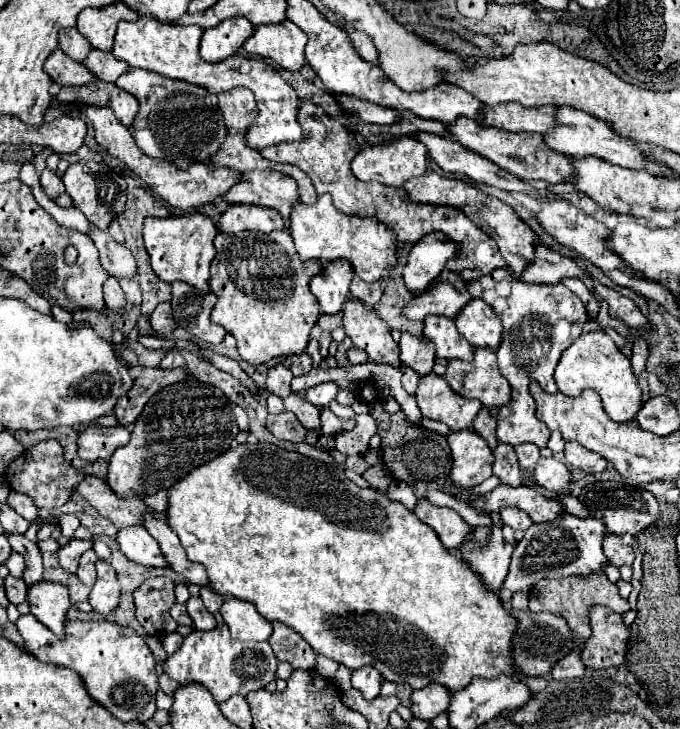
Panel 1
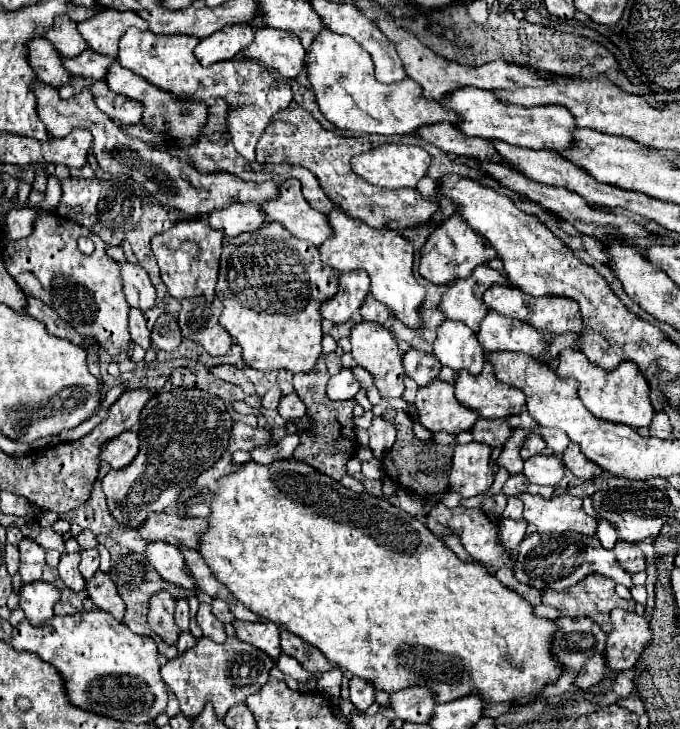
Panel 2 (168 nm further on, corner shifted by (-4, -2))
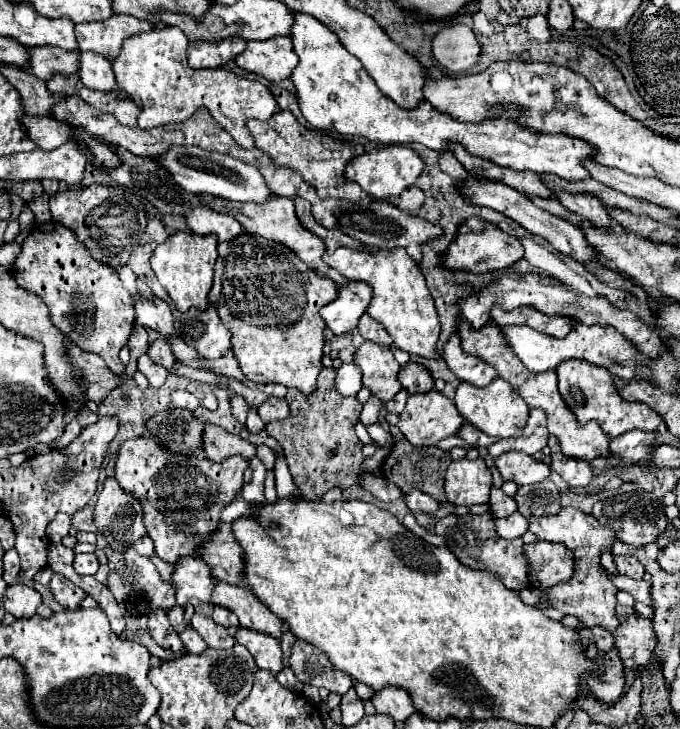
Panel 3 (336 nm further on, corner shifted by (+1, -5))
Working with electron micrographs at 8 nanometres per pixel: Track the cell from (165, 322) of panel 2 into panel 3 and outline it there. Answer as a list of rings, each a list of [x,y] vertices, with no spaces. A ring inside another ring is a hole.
[[[159,338],[159,340],[151,342],[151,344],[149,344],[149,352],[147,352],[147,354],[151,356],[151,360],[153,360],[153,362],[157,362],[157,364],[165,366],[167,370],[171,370],[171,368],[173,368],[175,356],[171,354],[171,344],[169,344],[165,338]]]

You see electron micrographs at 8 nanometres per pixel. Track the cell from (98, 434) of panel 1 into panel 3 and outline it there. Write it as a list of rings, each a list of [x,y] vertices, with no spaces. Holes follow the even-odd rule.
[[[131,438],[119,452],[115,462],[115,478],[143,504],[145,528],[155,542],[155,552],[169,564],[181,556],[191,556],[195,548],[219,524],[219,510],[227,506],[243,484],[247,460],[241,456],[215,464],[207,458],[185,458],[165,452],[151,438]]]

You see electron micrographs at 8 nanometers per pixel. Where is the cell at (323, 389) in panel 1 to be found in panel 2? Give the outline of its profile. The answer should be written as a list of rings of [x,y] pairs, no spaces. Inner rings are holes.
[[[342,369],[338,375],[330,377],[328,383],[328,397],[332,401],[342,401],[342,399],[352,399],[360,391],[360,381],[352,373],[352,369]]]

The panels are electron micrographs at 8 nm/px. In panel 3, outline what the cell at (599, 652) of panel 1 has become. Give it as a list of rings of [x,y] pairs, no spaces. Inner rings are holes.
[[[637,614],[623,616],[613,636],[615,648],[625,668],[639,668],[651,662],[653,650],[657,646],[657,636],[649,618],[641,618]]]

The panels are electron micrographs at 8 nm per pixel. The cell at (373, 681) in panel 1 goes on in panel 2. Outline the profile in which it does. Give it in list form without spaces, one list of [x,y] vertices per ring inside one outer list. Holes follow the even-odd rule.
[[[350,679],[350,701],[358,711],[366,711],[374,703],[374,693],[376,689],[372,689],[370,683],[364,683],[364,679]]]

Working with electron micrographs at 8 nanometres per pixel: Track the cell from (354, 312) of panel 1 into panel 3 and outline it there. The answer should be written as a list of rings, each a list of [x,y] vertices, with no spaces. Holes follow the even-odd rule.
[[[363,342],[353,354],[353,362],[363,372],[363,386],[379,400],[389,402],[401,390],[397,380],[399,364],[389,348],[379,346],[377,342]]]

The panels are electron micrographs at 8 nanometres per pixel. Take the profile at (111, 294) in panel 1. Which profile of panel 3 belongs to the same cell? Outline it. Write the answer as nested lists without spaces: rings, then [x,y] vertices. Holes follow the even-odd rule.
[[[147,352],[143,356],[139,356],[139,370],[147,376],[149,386],[153,386],[153,388],[163,386],[165,378],[167,378],[167,370],[163,370],[163,366],[151,362],[151,358],[149,358]]]

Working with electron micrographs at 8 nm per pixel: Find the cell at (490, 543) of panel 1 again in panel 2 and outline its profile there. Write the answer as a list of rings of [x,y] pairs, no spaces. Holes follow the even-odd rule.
[[[500,519],[498,521],[500,527],[500,537],[504,539],[504,547],[512,547],[512,551],[516,551],[516,547],[520,545],[520,541],[526,537],[526,527],[528,523],[524,519]]]

